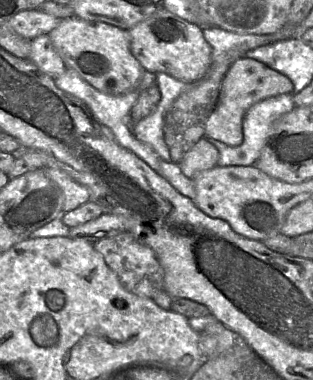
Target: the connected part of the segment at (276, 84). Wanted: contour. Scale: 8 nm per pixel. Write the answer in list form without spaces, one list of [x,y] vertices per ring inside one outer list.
[[[238,58],[229,67],[223,78],[218,101],[205,124],[205,137],[213,138],[229,146],[239,146],[243,141],[243,117],[257,102],[280,94],[293,92],[292,81],[284,74],[264,63],[247,58]]]

